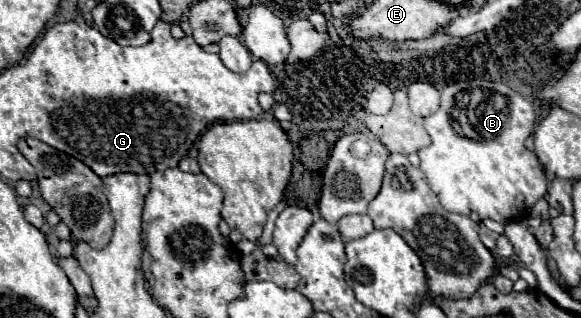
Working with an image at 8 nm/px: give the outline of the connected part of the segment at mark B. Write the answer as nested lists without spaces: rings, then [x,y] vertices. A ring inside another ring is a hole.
[[[472,79],[444,87],[440,109],[424,117],[424,127],[432,137],[432,143],[418,151],[420,169],[428,177],[428,183],[438,195],[442,207],[462,215],[470,215],[472,211],[476,211],[480,219],[490,217],[500,223],[528,215],[534,203],[546,195],[546,175],[540,167],[540,161],[532,151],[524,147],[524,141],[534,131],[534,123],[536,113],[532,103],[528,103],[520,93],[516,93],[504,83]]]

